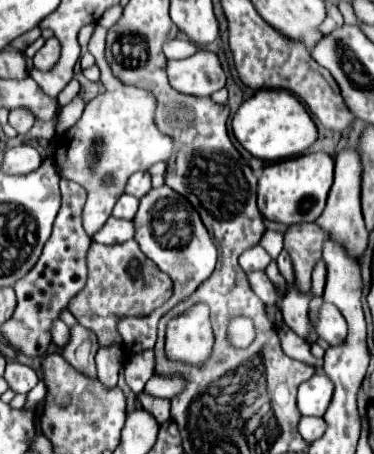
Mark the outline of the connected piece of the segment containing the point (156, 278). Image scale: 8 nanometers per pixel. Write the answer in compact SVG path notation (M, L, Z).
M134 239L120 243L120 245L92 243L88 249L88 283L86 283L84 291L70 301L68 309L78 319L80 325L84 325L86 329L96 333L98 345L104 347L104 345L110 345L112 341L122 341L122 337L118 333L118 323L124 317L146 317L154 309L164 305L170 297L172 297L172 279L166 273L162 273L154 261L144 257L144 253L140 251L140 247Z

